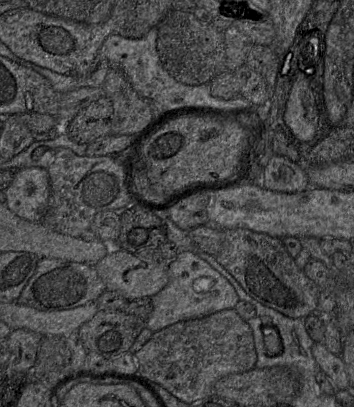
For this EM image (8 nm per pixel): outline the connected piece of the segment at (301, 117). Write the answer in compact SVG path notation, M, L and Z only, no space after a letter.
M302 70L297 71L292 77L284 121L298 141L308 142L316 135L318 109L311 88L310 76Z

